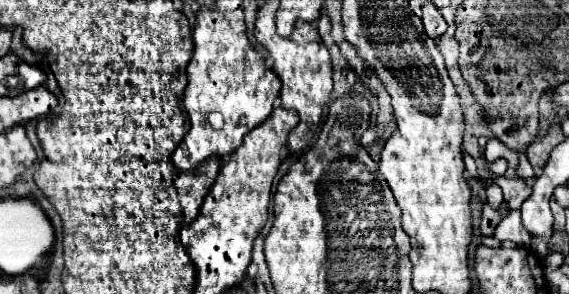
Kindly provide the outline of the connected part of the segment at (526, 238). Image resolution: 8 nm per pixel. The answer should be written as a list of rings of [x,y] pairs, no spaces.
[[[509,210],[508,215],[495,228],[495,238],[501,238],[501,242],[508,240],[518,246],[530,247],[531,237],[523,228],[520,210]]]

